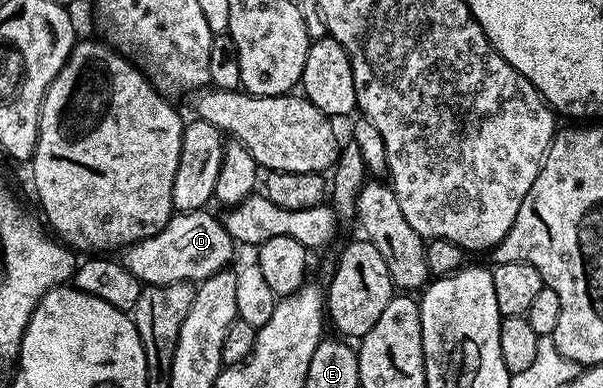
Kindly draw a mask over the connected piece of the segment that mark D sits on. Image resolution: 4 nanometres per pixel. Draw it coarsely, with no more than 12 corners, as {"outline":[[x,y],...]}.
{"outline":[[207,209],[173,213],[123,251],[139,282],[199,284],[233,265]]}

